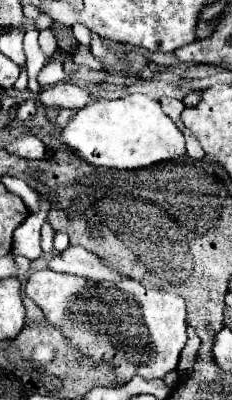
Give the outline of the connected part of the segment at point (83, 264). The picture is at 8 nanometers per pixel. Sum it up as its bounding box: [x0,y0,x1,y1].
[49,246,129,280]

